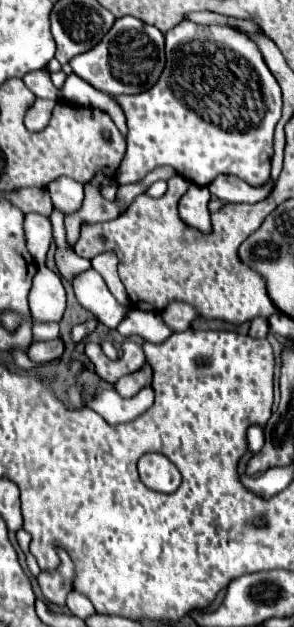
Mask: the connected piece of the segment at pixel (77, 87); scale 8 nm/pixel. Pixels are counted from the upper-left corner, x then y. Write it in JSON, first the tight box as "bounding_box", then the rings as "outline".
{"bounding_box":[61,74,109,108],"outline":[[[69,74],[63,88],[61,88],[61,94],[65,100],[73,100],[81,106],[97,106],[97,108],[107,108],[109,106],[109,94],[105,92],[99,92],[95,90],[91,84],[87,84],[83,78],[79,78],[77,74]]]}

